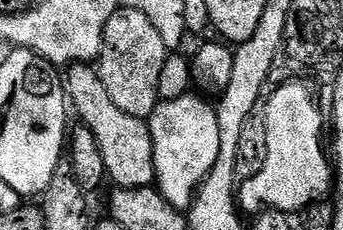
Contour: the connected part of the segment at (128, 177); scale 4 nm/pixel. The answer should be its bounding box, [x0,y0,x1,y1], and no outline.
[64,63,154,189]

